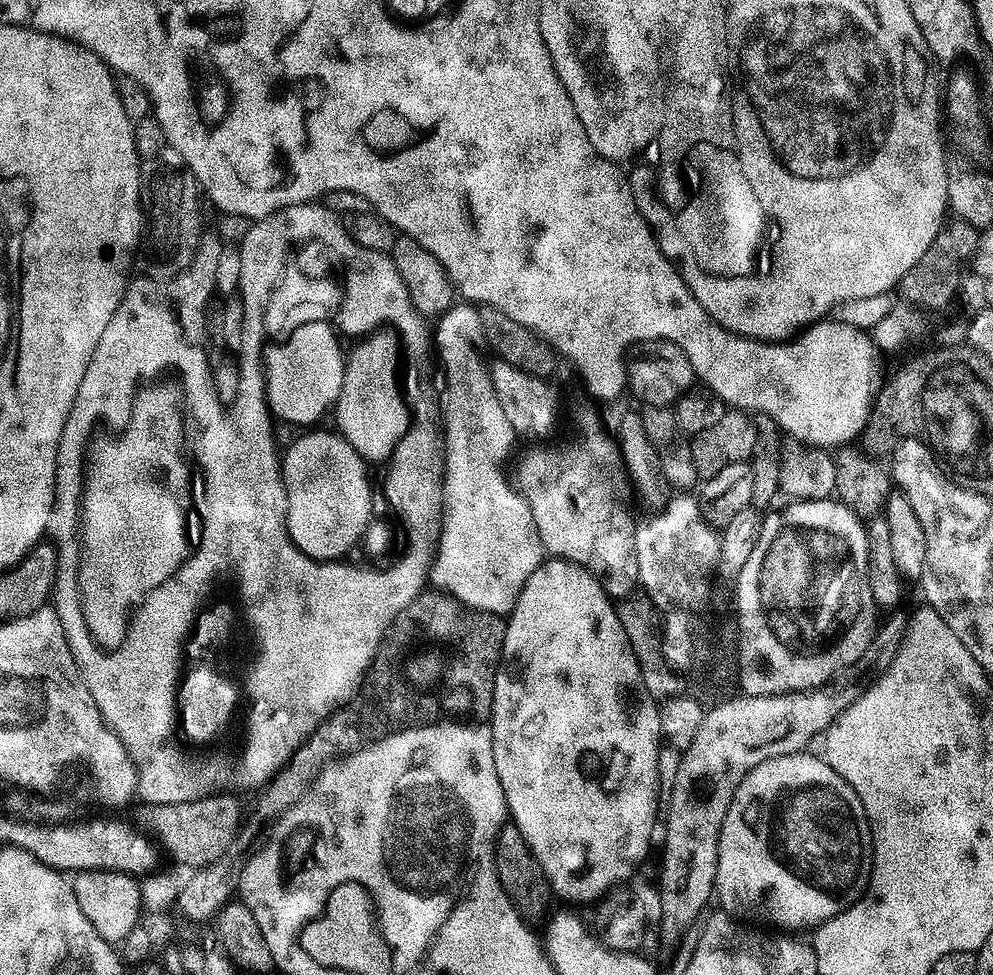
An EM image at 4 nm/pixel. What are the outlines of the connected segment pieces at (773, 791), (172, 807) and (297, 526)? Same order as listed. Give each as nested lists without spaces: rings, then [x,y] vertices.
[[[795,752],[793,756],[783,756],[782,758],[770,758],[766,762],[762,762],[758,766],[754,766],[754,770],[750,770],[750,774],[746,774],[746,778],[742,778],[742,782],[736,787],[734,798],[730,802],[730,810],[726,814],[726,818],[720,827],[720,836],[717,838],[716,846],[716,881],[714,883],[714,900],[715,903],[720,903],[727,915],[735,918],[740,922],[748,922],[744,920],[761,920],[764,924],[769,924],[772,928],[789,928],[789,933],[796,934],[799,928],[809,928],[815,930],[820,925],[827,923],[828,920],[833,920],[836,916],[846,911],[852,904],[856,903],[861,896],[864,895],[865,890],[868,889],[868,879],[872,877],[872,846],[870,843],[870,833],[868,831],[867,823],[864,819],[864,807],[860,804],[860,800],[854,794],[854,790],[835,770],[833,770],[819,755],[808,756],[804,752]]]
[[[235,795],[210,796],[206,800],[198,800],[177,804],[141,803],[136,812],[136,820],[153,836],[151,839],[164,847],[164,852],[169,856],[169,861],[175,863],[186,863],[195,868],[204,868],[207,864],[213,864],[222,854],[226,854],[226,846],[230,842],[242,824],[242,812],[236,805]]]
[[[310,430],[308,434],[300,434],[296,437],[296,440],[293,445],[292,452],[289,453],[285,461],[285,469],[287,473],[287,492],[290,495],[290,528],[292,528],[292,534],[294,534],[294,538],[296,538],[296,542],[300,547],[302,552],[306,553],[308,557],[311,557],[314,560],[320,561],[335,561],[341,559],[357,541],[358,543],[361,541],[361,538],[365,535],[365,531],[372,520],[372,492],[370,490],[370,484],[368,482],[368,478],[366,476],[366,462],[361,458],[353,447],[350,446],[349,443],[346,443],[343,436],[337,433],[330,433],[326,430],[322,432],[312,432],[316,430]]]

